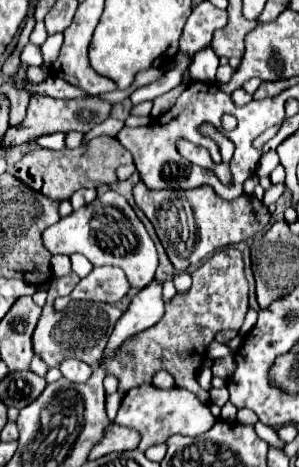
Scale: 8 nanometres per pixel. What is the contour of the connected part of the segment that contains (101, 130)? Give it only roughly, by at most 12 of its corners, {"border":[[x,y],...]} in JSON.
{"border":[[109,117],[96,125],[84,142],[94,136],[116,137],[124,121]]}

